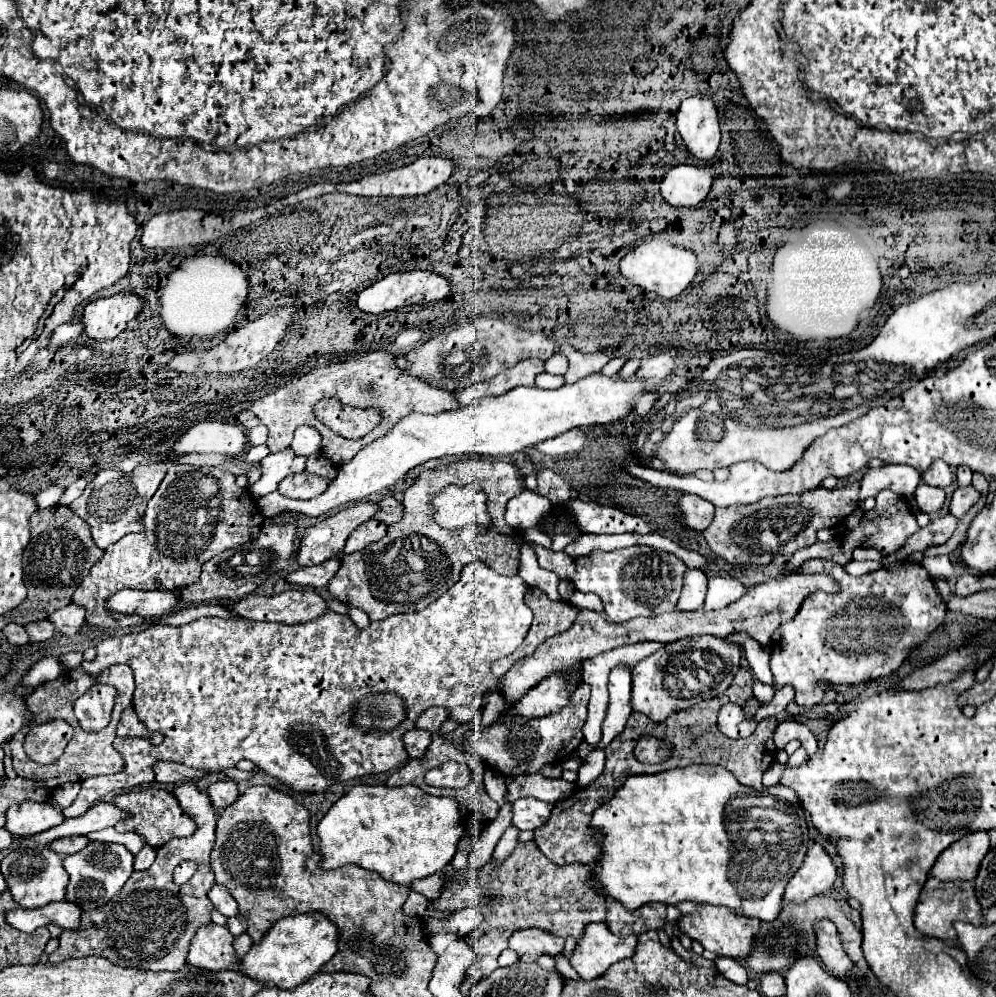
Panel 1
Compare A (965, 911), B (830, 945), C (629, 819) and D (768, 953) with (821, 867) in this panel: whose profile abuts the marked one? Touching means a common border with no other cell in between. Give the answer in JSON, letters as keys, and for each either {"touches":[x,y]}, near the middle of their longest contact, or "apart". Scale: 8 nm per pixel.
{"A":"apart","B":"apart","C":{"touches":[794,873]},"D":{"touches":[806,900]}}

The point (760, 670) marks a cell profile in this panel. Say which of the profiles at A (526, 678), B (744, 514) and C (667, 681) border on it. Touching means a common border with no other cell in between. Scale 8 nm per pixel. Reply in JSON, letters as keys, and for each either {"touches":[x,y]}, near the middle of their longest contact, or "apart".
{"A":{"touches":[747,634]},"B":"apart","C":{"touches":[735,643]}}

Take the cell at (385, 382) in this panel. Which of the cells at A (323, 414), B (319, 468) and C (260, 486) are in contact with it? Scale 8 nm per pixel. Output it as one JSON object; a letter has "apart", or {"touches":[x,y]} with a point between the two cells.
{"A":{"touches":[349,406]},"B":{"touches":[328,459]},"C":{"touches":[280,451]}}

